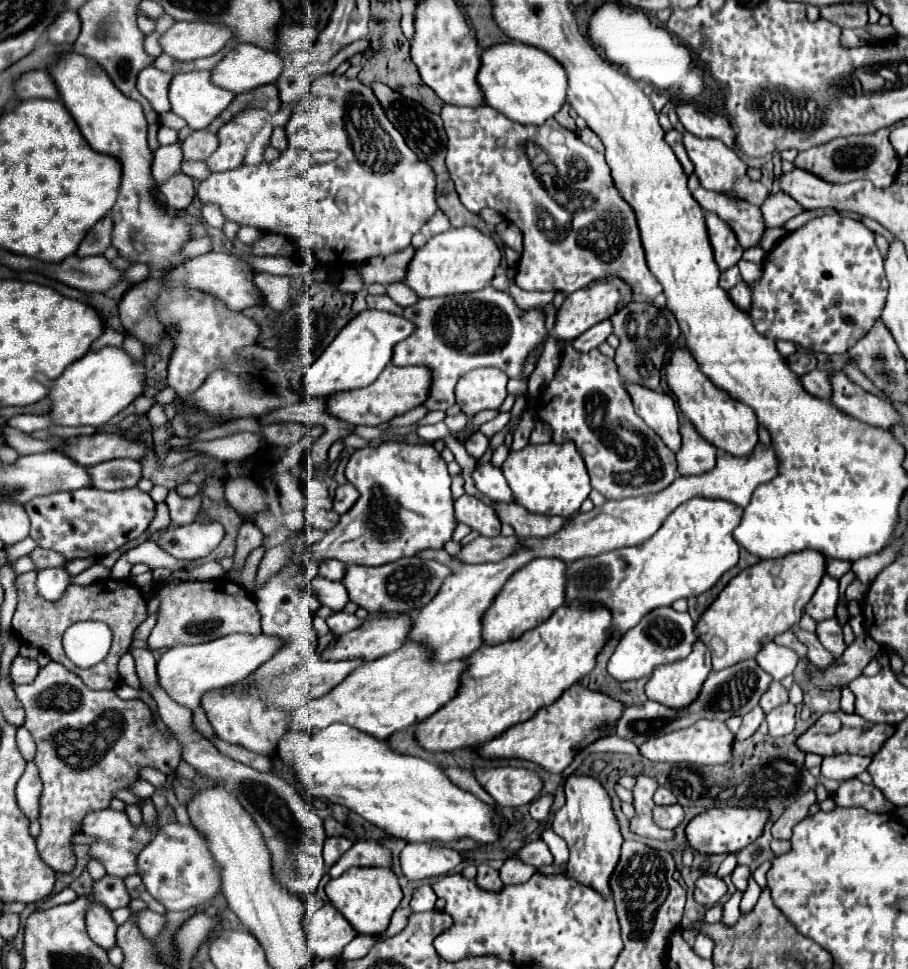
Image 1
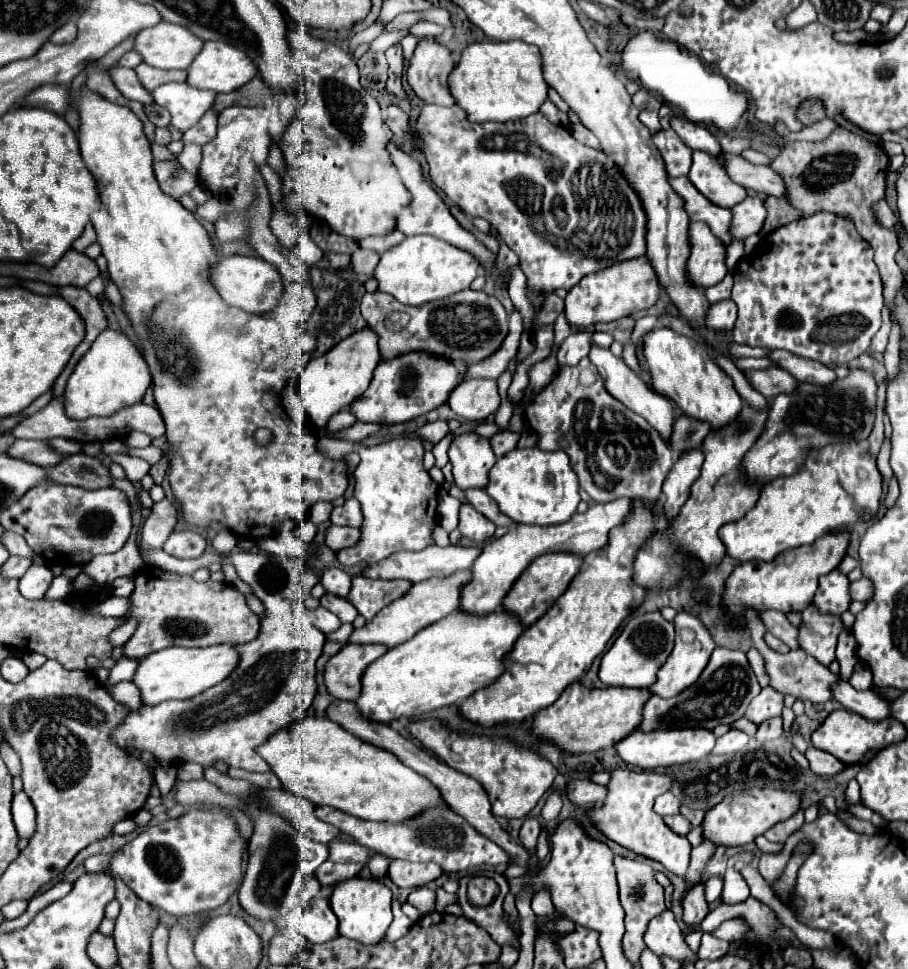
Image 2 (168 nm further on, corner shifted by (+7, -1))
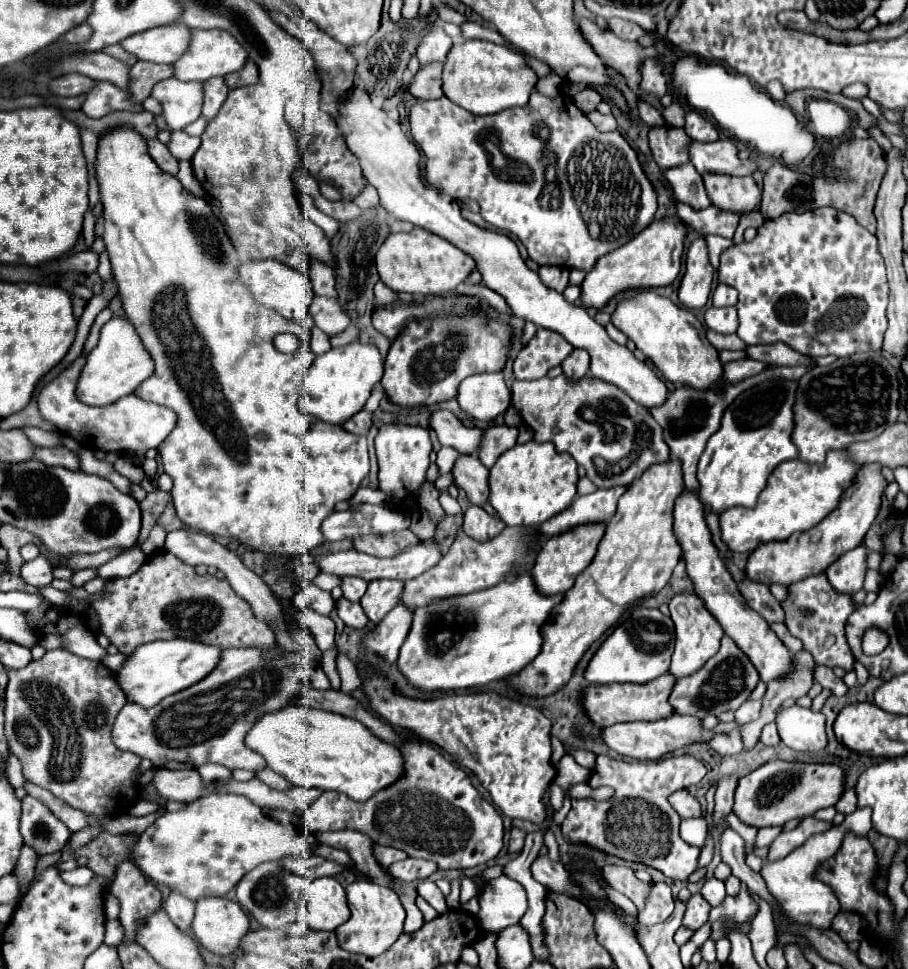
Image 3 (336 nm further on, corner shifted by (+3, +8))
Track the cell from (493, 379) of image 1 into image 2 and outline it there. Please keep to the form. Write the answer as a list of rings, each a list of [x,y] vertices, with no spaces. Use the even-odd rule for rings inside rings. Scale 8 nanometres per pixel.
[[[487,378],[465,380],[451,392],[449,406],[467,422],[483,422],[499,408],[497,382]]]

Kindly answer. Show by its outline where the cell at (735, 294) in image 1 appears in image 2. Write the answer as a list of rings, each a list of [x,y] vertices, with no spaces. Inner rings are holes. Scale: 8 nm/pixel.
[[[723,300],[713,306],[709,306],[707,316],[705,316],[705,328],[709,332],[731,332],[733,324],[737,318],[735,302],[733,300]]]

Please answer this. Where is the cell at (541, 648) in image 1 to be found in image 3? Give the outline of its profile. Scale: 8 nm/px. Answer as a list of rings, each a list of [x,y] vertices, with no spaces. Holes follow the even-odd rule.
[[[671,459],[669,465],[653,465],[647,469],[647,473],[623,493],[617,513],[605,525],[605,535],[591,565],[577,575],[575,585],[563,595],[563,601],[543,623],[543,645],[539,655],[523,671],[505,679],[515,691],[533,699],[559,691],[571,679],[585,651],[611,629],[635,601],[651,597],[667,585],[681,557],[679,543],[673,535],[671,513],[673,501],[683,489],[679,461]]]

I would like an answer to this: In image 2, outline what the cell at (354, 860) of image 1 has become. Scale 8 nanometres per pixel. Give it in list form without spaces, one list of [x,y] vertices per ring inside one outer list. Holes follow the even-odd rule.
[[[327,860],[323,866],[319,866],[319,870],[315,870],[315,878],[323,886],[331,886],[341,880],[353,878],[359,870],[361,870],[361,866],[357,866],[357,864],[335,864],[335,862]]]

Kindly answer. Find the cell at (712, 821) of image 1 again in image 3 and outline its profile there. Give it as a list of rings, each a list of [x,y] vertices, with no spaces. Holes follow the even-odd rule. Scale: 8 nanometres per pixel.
[[[771,761],[739,779],[735,789],[733,813],[741,823],[753,827],[783,825],[797,817],[815,815],[823,807],[831,807],[843,793],[843,771],[837,765],[813,765],[813,763],[785,763]]]

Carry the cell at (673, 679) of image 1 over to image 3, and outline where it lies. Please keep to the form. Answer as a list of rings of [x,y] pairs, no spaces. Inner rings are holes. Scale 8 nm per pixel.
[[[679,593],[679,595],[675,595],[669,601],[669,611],[671,611],[671,619],[675,623],[675,635],[677,635],[669,673],[675,679],[683,679],[683,677],[689,677],[689,675],[697,673],[719,651],[719,641],[723,637],[723,627],[705,609],[703,601],[695,593]]]

